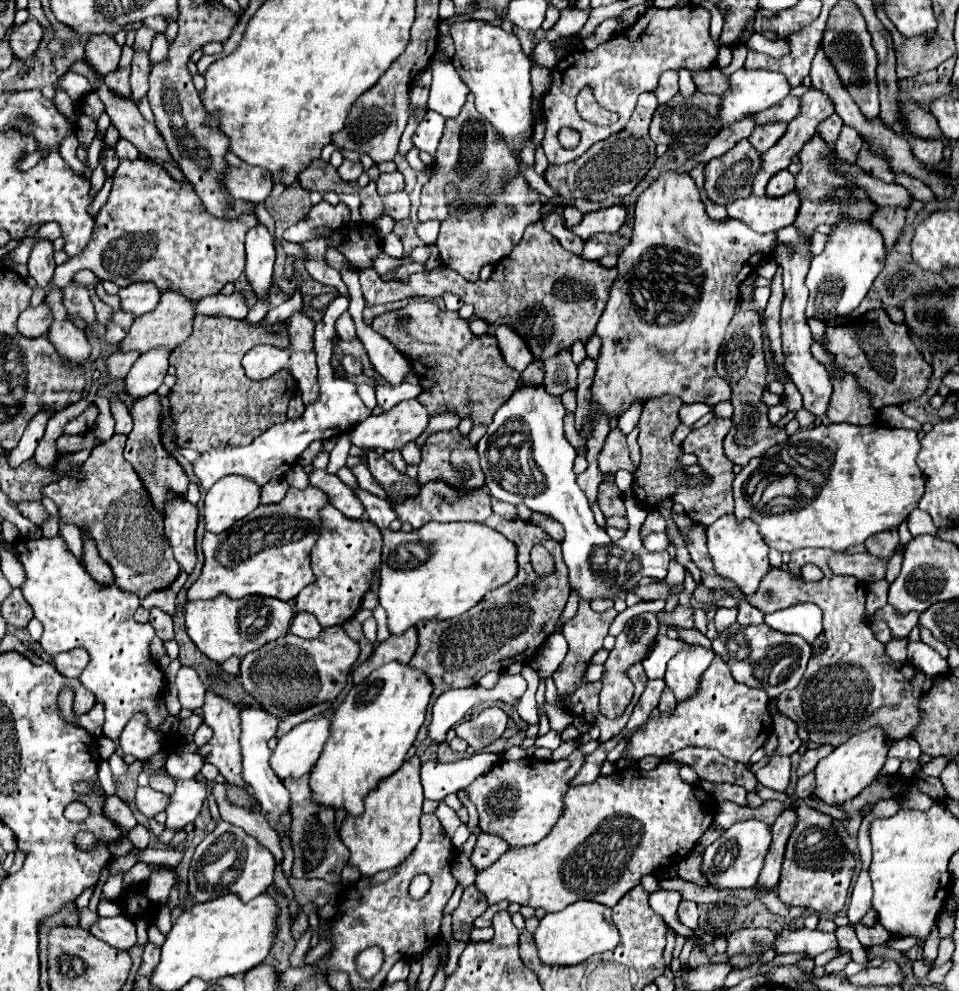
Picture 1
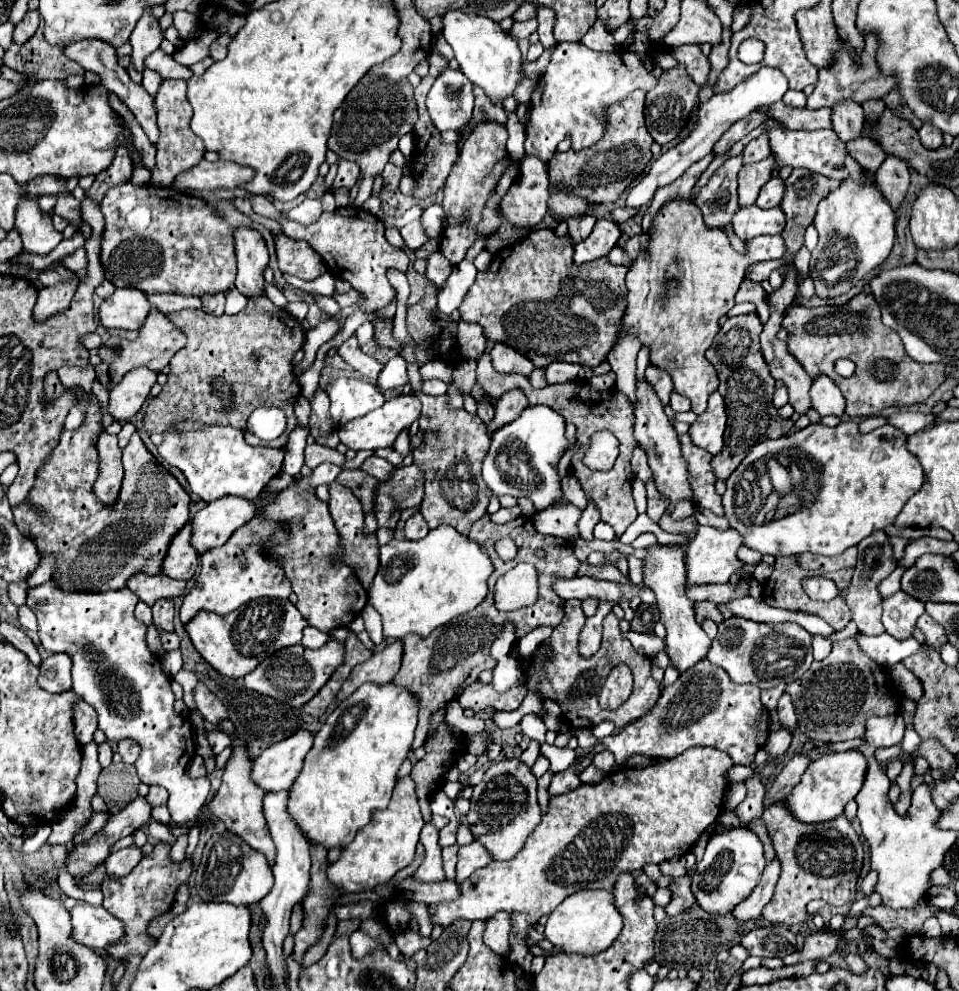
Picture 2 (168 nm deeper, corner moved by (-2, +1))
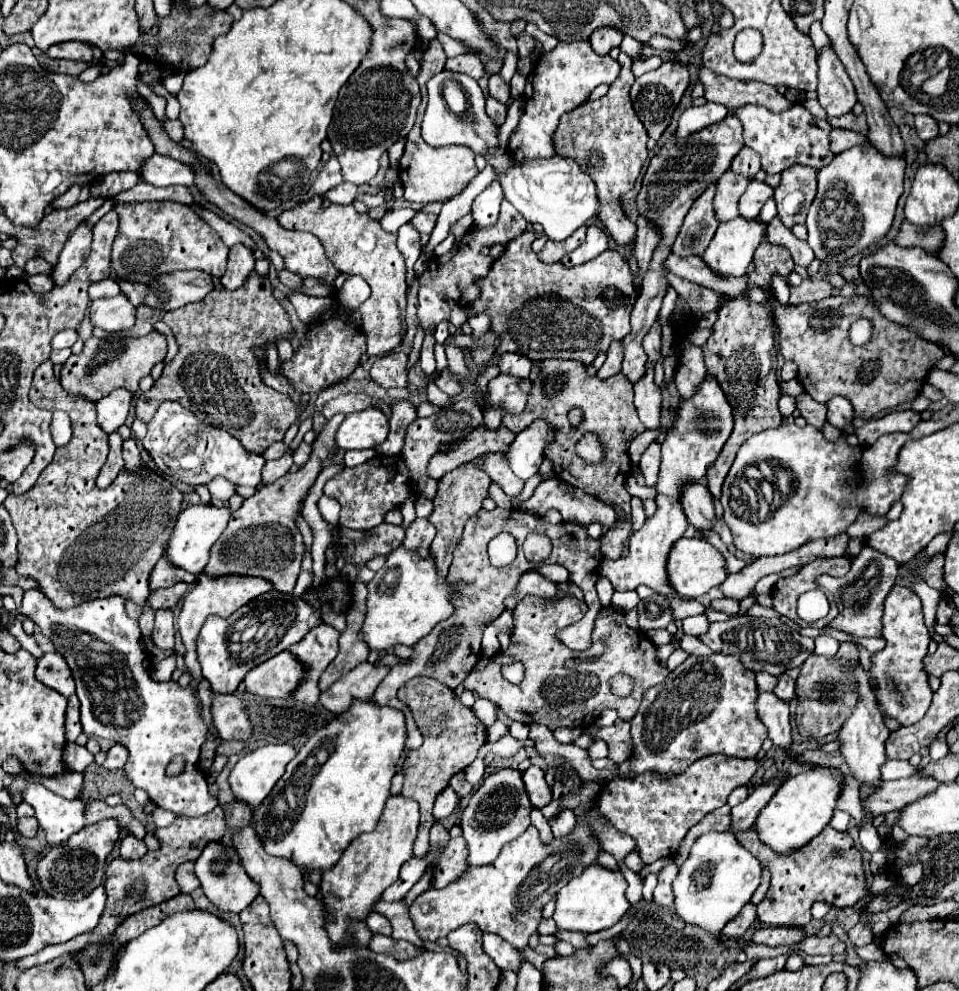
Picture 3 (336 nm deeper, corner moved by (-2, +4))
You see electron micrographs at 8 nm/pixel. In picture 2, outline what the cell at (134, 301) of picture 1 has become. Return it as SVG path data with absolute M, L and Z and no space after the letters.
M134 287L116 289L116 293L100 305L100 323L108 329L140 329L148 311L150 301L144 291Z

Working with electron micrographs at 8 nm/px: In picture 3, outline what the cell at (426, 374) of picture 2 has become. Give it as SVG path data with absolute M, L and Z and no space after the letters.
M502 204L500 206L500 216L498 222L494 226L488 228L470 228L462 238L458 238L452 246L452 250L444 256L436 256L434 260L428 260L426 270L418 276L418 284L420 284L420 306L418 306L418 322L424 326L426 330L426 338L422 344L422 352L420 354L420 368L424 374L434 374L436 372L436 360L432 356L432 346L434 346L434 338L430 334L430 330L444 320L450 320L450 306L448 300L454 300L460 306L470 304L470 300L478 298L478 280L482 276L486 276L486 272L490 271L494 259L490 256L481 254L482 246L494 246L494 244L508 244L510 240L514 240L514 236L522 234L526 230L528 222L522 218L520 212L516 212L516 208L512 204Z

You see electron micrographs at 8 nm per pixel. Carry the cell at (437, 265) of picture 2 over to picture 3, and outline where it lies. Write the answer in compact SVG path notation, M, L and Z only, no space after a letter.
M449 300L448 303L451 307L450 323L452 323L457 329L460 329L468 320L464 307L456 304L454 300Z

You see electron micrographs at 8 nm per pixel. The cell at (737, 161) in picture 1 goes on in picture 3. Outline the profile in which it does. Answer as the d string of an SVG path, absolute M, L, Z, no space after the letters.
M710 186L690 208L690 212L684 218L684 224L678 232L676 242L672 244L672 252L678 256L702 256L706 246L710 244L718 220L712 212L712 198L714 198L714 186Z

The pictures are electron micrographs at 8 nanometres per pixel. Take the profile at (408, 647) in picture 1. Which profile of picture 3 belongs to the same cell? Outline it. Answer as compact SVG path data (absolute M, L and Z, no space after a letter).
M368 662L358 664L354 670L344 674L320 694L320 704L338 716L346 712L354 700L370 700L388 670L388 666L372 666Z

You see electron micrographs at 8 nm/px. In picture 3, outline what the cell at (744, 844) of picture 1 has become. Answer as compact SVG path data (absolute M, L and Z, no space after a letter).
M732 832L702 834L694 842L686 862L678 868L678 876L672 884L676 916L686 924L694 924L710 934L718 934L724 924L750 902L760 884L760 874L762 868L758 860L738 844Z

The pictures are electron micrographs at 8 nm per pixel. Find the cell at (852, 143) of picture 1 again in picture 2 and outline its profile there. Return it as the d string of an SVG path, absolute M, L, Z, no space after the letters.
M838 101L832 105L832 123L836 135L848 143L862 137L864 129L864 111L854 101Z

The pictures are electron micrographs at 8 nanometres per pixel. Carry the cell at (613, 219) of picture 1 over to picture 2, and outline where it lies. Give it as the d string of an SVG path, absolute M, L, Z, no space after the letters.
M600 219L596 221L592 233L574 247L574 261L576 263L586 263L604 257L620 239L620 229L616 221L610 219Z

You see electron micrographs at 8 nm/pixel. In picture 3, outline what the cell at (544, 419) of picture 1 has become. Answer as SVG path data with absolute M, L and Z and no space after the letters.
M536 420L530 428L516 436L510 450L506 452L506 458L518 478L528 480L538 472L544 460L544 448L550 444L552 436L554 432L544 420Z

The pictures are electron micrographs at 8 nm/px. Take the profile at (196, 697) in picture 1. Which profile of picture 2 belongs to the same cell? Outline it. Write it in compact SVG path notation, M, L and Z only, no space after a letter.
M198 681L192 693L194 693L194 701L196 701L198 711L204 715L206 721L210 721L210 723L216 725L222 719L228 719L226 707L222 705L222 701L212 691L208 691L208 687L204 683Z

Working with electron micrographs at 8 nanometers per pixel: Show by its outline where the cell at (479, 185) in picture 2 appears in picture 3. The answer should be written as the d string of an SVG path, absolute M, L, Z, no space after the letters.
M492 96L486 98L486 112L490 114L490 118L494 118L498 124L504 124L506 120L506 104L494 100Z

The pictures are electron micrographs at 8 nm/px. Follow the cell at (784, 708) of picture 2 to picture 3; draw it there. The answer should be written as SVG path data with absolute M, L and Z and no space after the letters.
M786 672L778 674L778 684L774 688L774 694L784 702L790 702L794 698L794 680Z

